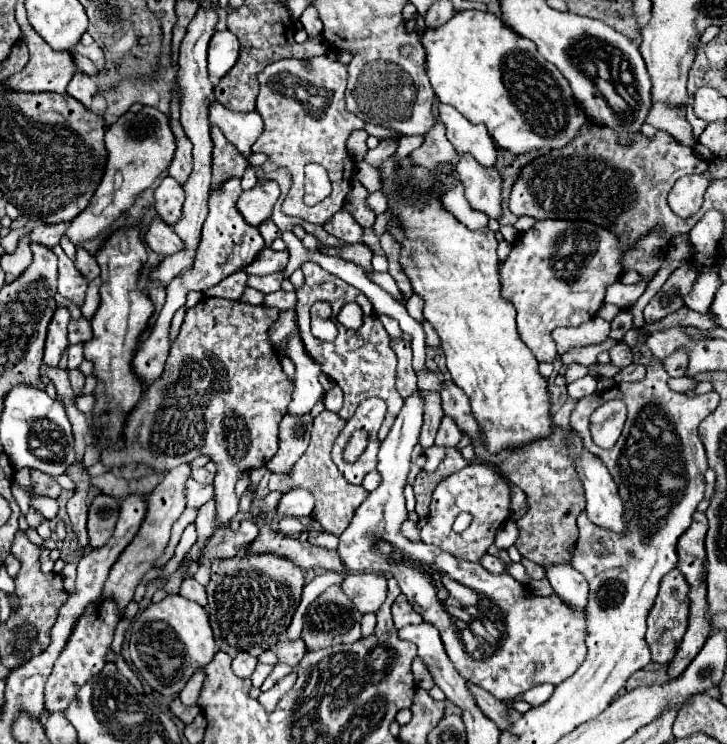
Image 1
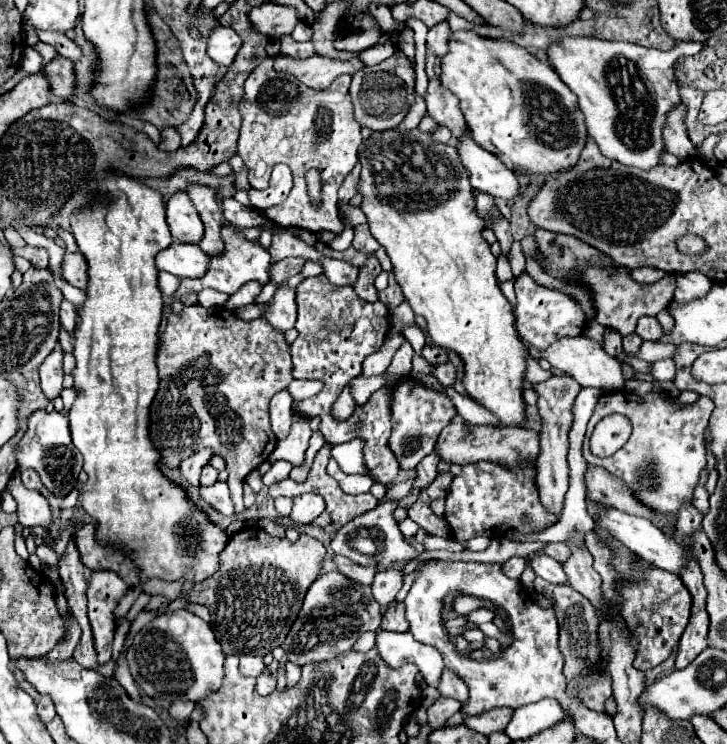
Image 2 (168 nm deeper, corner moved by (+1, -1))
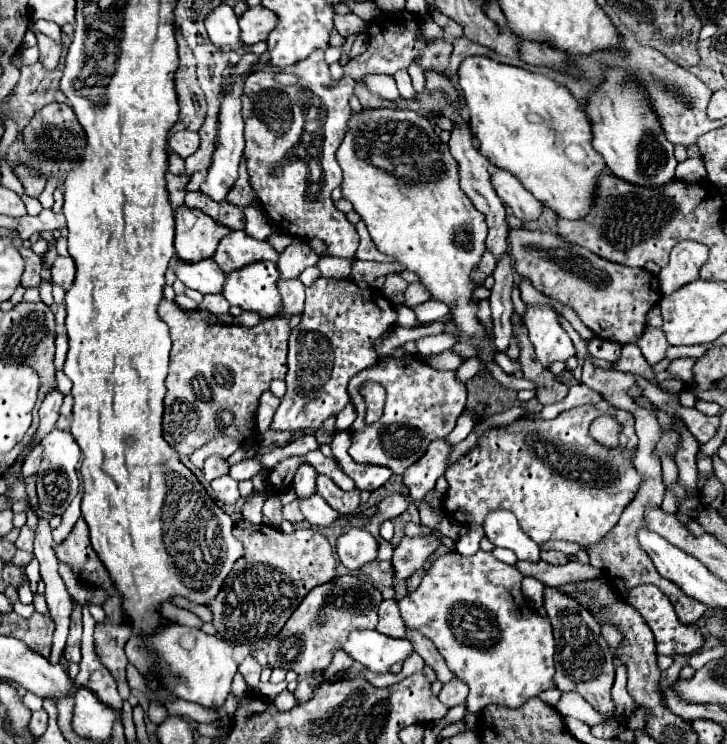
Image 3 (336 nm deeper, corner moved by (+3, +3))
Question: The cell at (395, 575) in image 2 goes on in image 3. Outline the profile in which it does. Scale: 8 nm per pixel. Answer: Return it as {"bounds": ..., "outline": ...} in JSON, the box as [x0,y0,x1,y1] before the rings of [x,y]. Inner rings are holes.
{"bounds":[391,534,441,584],"outline":[[[429,534],[429,536],[419,536],[419,538],[403,538],[401,544],[395,548],[391,564],[393,564],[393,580],[395,584],[405,582],[415,570],[419,570],[429,554],[437,550],[441,542]]]}

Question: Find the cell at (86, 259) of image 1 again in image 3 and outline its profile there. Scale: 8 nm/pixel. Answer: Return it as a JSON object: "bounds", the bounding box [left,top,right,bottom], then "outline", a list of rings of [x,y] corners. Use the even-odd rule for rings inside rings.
{"bounds":[51,254,75,290],"outline":[[[67,254],[67,256],[57,256],[55,262],[53,262],[53,268],[51,268],[51,276],[53,276],[53,282],[63,286],[65,290],[71,288],[73,280],[75,280],[75,262],[73,258]]]}

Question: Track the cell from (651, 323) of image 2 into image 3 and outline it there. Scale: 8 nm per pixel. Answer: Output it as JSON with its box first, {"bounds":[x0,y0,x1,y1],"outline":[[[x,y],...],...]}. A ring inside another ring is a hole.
{"bounds":[637,328,667,364],"outline":[[[647,328],[637,346],[641,348],[645,360],[649,364],[655,364],[655,362],[663,360],[663,356],[665,356],[667,338],[663,336],[663,330],[661,328]]]}

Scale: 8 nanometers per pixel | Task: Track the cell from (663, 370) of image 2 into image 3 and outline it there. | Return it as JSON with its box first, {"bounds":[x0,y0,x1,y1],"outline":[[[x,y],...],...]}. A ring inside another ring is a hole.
{"bounds":[667,358,693,384],"outline":[[[679,358],[679,360],[671,360],[667,366],[667,372],[681,378],[685,384],[691,384],[693,380],[693,358]]]}

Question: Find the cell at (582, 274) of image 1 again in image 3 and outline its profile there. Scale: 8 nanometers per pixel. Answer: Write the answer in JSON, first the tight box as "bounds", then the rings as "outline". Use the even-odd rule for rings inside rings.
{"bounds":[523,304,575,368],"outline":[[[527,304],[523,324],[529,332],[529,340],[535,348],[539,362],[549,368],[551,362],[565,362],[575,354],[569,334],[563,330],[557,312],[549,304]]]}

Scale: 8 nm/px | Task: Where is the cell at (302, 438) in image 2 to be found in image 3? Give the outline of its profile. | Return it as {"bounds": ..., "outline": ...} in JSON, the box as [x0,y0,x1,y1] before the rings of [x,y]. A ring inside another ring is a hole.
{"bounds":[293,462,317,498],"outline":[[[309,462],[299,464],[299,468],[295,472],[295,478],[293,478],[293,486],[295,486],[299,498],[315,492],[315,476],[317,476],[317,472]]]}

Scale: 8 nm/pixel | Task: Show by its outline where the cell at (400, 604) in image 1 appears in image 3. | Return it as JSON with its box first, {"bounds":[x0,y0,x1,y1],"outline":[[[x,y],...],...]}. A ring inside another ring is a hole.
{"bounds":[377,600,407,638],"outline":[[[383,600],[379,606],[379,624],[377,632],[393,636],[393,638],[403,638],[407,632],[407,626],[399,614],[399,602],[397,600]]]}

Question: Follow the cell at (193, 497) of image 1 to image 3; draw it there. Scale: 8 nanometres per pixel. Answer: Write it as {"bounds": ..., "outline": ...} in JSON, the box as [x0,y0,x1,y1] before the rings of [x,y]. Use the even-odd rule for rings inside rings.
{"bounds":[211,476,241,506],"outline":[[[219,476],[219,478],[215,478],[211,482],[211,488],[213,488],[213,494],[215,494],[217,502],[221,502],[225,506],[233,506],[241,498],[239,490],[237,490],[237,482],[231,476]]]}

